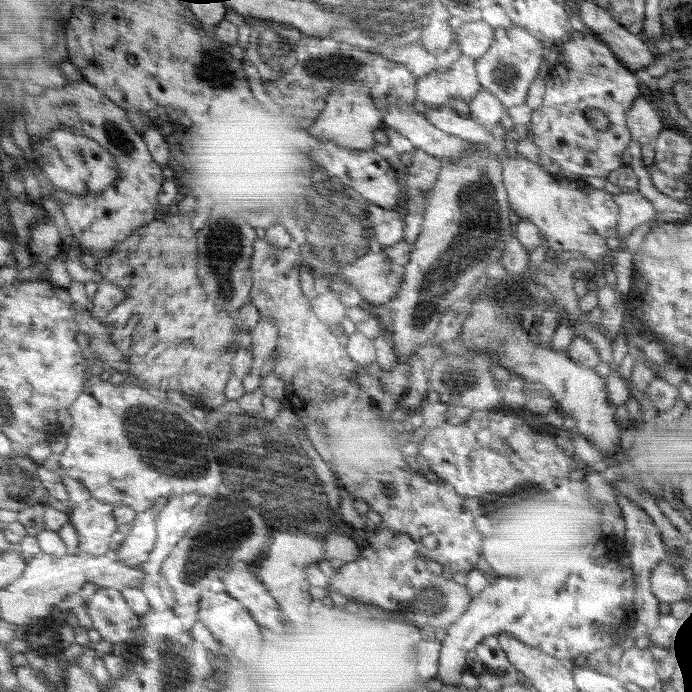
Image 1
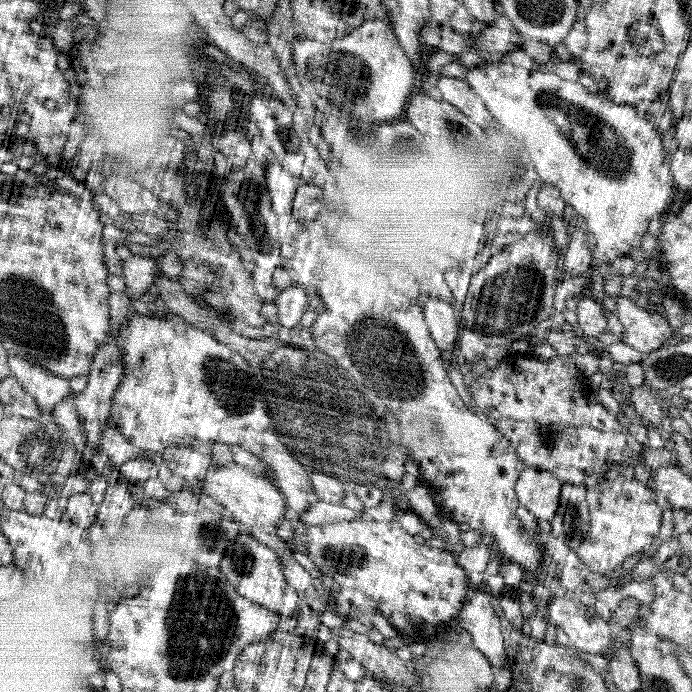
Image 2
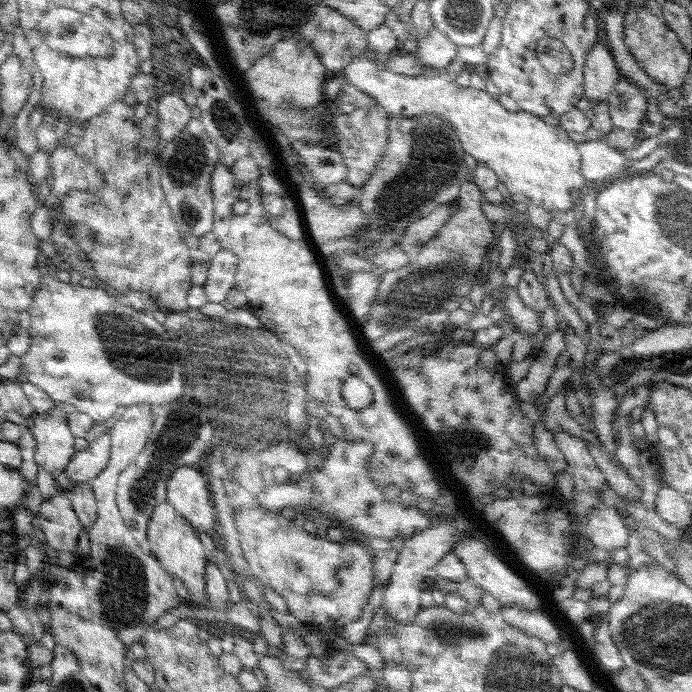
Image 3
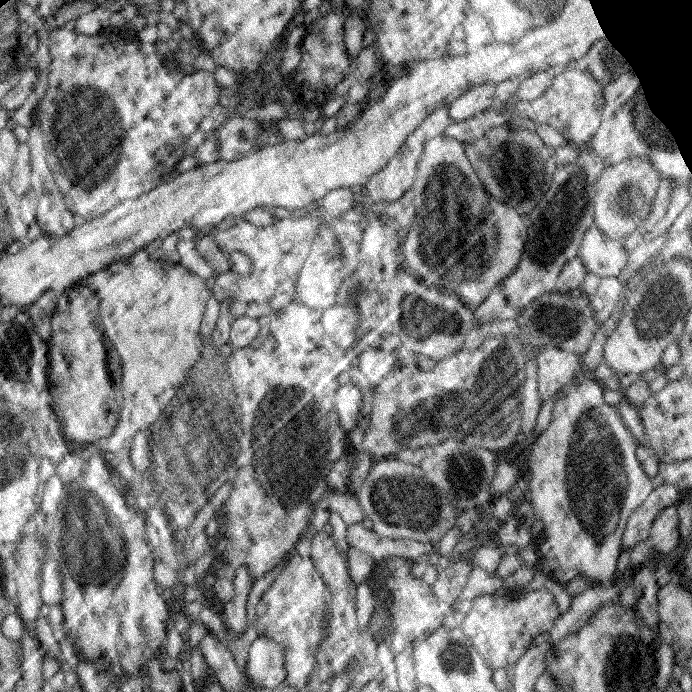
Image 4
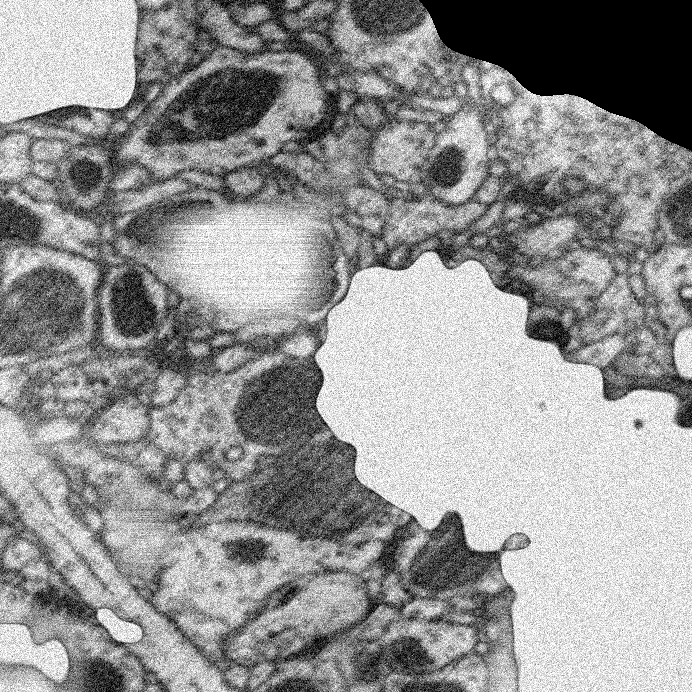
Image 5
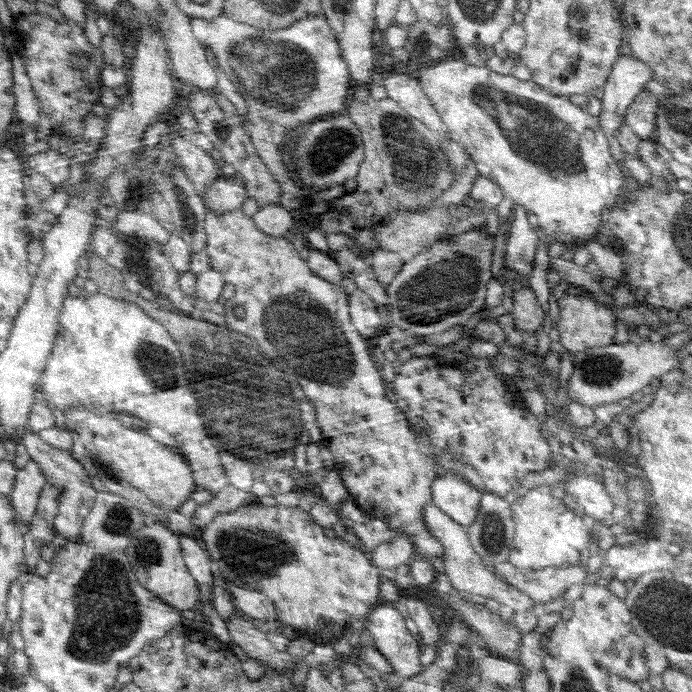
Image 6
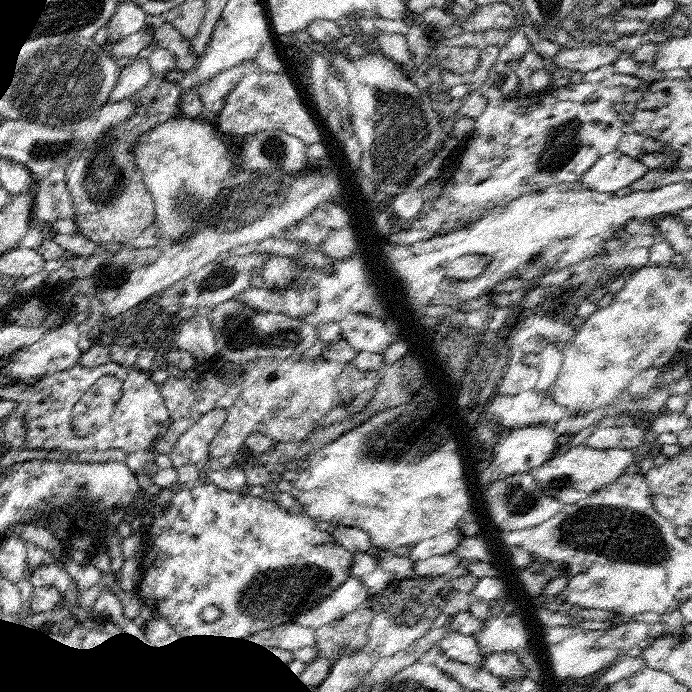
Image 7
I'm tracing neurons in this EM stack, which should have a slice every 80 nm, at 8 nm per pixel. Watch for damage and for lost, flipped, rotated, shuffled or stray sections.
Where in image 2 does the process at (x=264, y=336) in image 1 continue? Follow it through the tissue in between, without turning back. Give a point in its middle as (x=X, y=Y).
(x=292, y=302)

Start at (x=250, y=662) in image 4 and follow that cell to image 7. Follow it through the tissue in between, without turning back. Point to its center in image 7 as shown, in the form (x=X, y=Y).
(x=616, y=171)

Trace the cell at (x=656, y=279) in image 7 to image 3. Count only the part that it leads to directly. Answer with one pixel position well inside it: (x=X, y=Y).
(x=331, y=585)

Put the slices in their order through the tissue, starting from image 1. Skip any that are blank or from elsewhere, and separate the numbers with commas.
1, 3, 7, 2, 6, 5, 4

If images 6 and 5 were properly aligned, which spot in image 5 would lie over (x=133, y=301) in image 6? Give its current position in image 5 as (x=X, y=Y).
(x=174, y=542)

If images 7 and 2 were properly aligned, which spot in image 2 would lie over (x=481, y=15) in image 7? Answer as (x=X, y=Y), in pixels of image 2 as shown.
(x=639, y=316)

